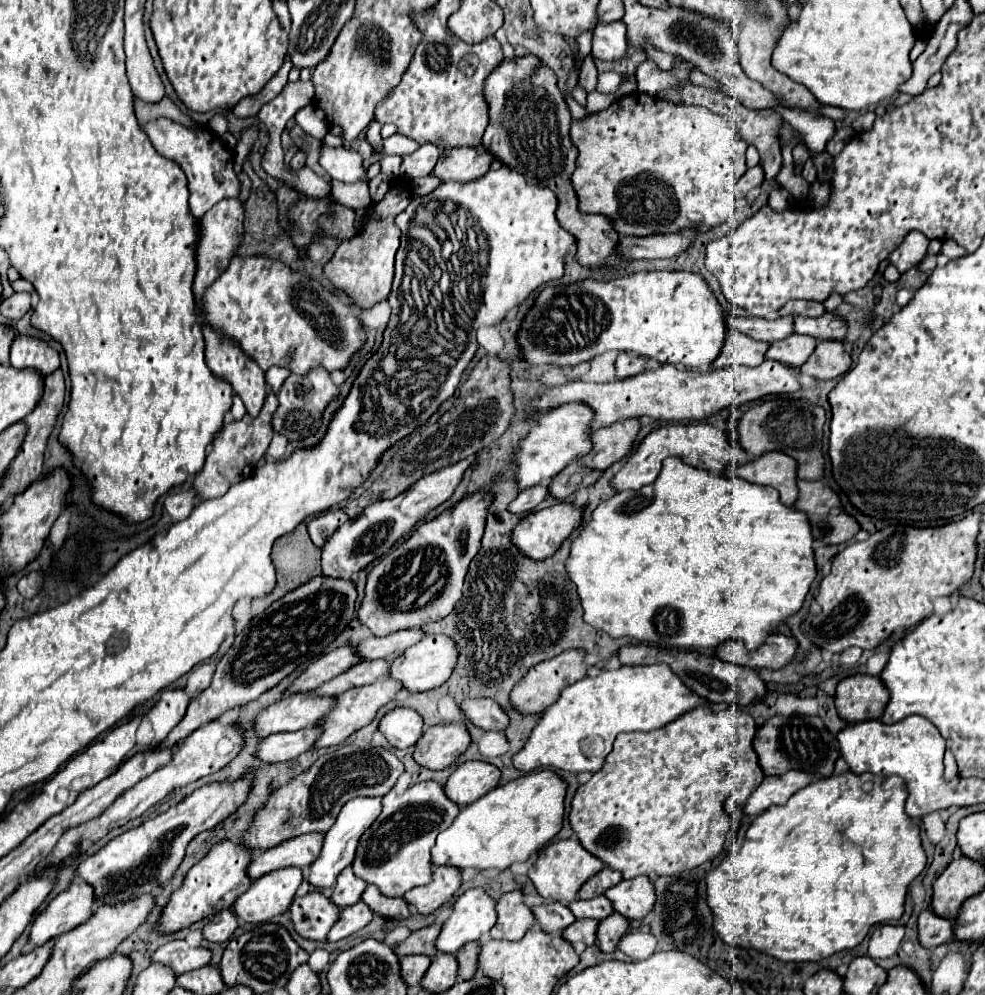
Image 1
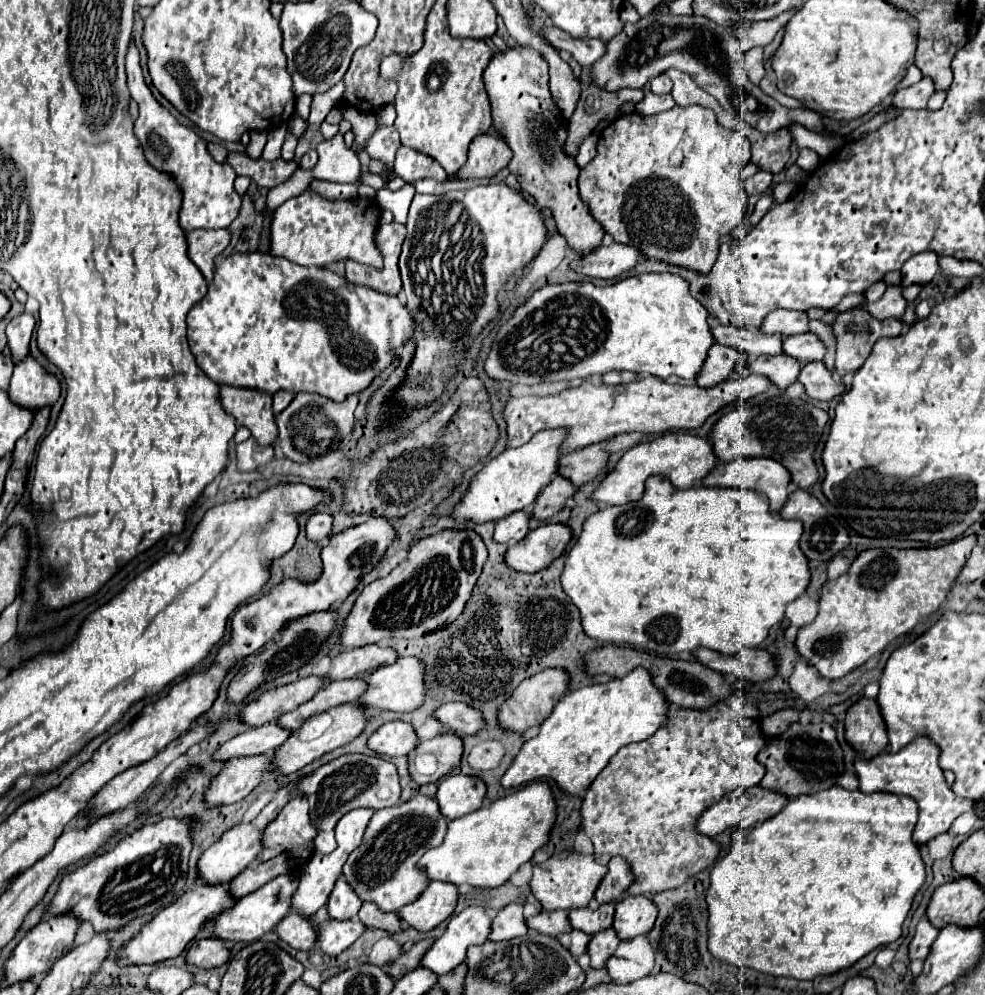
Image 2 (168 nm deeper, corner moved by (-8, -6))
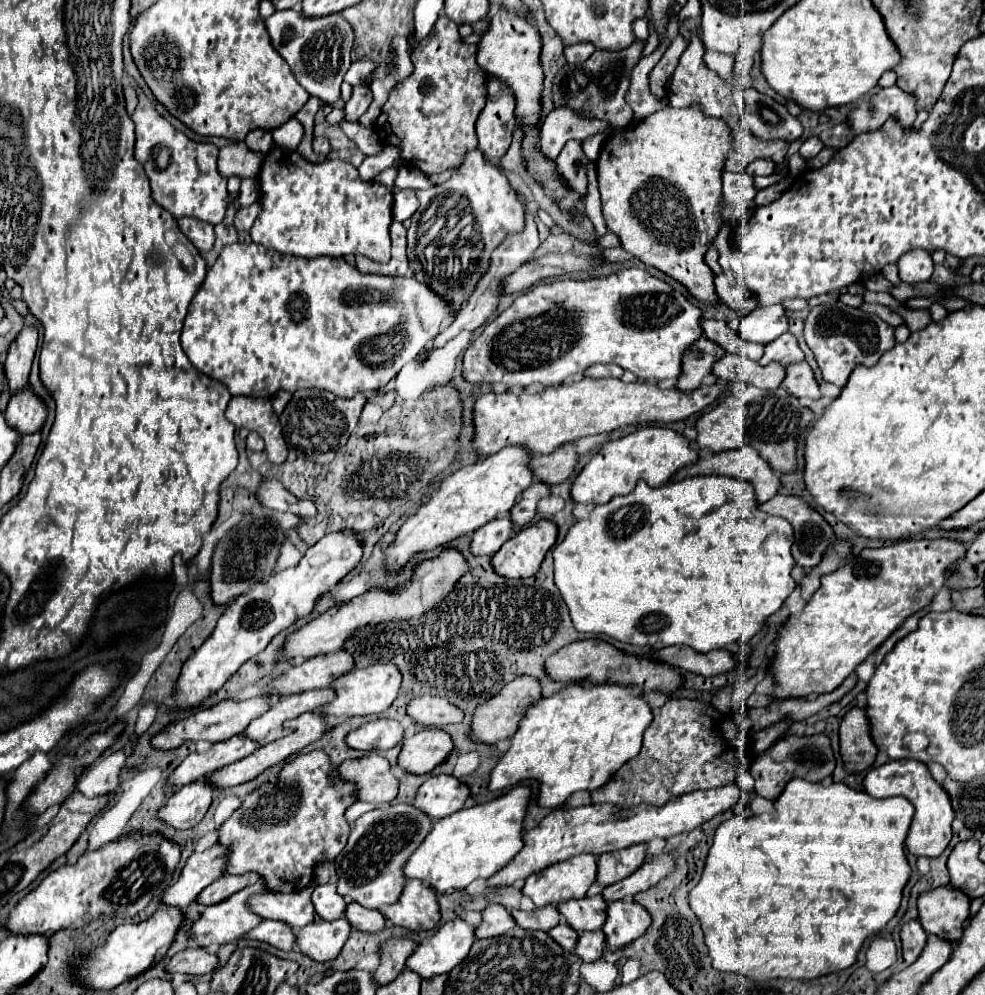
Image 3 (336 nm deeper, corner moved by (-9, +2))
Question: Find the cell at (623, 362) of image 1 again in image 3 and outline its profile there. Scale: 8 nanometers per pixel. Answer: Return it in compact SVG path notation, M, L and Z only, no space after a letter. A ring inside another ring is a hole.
M596 364L592 368L584 370L586 378L620 378L624 370L616 364Z

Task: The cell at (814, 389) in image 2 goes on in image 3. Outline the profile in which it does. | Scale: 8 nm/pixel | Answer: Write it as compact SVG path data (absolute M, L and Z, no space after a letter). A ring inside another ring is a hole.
M806 362L790 364L786 368L786 376L784 376L782 384L796 398L804 398L804 396L814 398L814 400L820 398L820 390L818 390L818 384L814 380L814 372Z

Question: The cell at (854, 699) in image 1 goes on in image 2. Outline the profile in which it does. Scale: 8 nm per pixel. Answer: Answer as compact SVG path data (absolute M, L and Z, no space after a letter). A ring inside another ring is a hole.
M863 696L847 710L845 740L859 752L859 756L865 758L871 758L887 748L885 724L879 714L877 700Z

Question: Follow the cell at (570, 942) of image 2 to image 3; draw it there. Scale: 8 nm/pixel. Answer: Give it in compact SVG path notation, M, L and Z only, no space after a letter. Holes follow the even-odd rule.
M558 924L558 926L554 926L548 934L552 936L552 940L556 940L556 942L558 942L564 950L568 950L568 952L574 948L574 944L576 944L576 940L578 940L576 930L572 930L568 924Z

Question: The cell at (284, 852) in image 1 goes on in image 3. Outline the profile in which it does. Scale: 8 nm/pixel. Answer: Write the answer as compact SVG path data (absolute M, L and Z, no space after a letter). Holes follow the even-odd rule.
M248 872L248 874L242 874L242 876L228 876L228 874L224 874L224 876L220 876L218 880L214 880L212 886L208 886L208 888L204 888L204 890L200 892L198 902L204 904L204 906L218 904L218 902L230 898L232 894L240 892L242 888L256 884L258 880L260 880L260 876L254 874L254 872Z

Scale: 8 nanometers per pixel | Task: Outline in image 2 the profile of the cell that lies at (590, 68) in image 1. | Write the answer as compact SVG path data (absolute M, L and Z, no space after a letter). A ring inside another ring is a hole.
M587 88L585 92L581 92L577 108L569 120L569 138L565 144L565 152L575 156L577 144L581 142L581 138L593 132L599 120L617 118L619 106L623 102L637 104L641 98L643 90L639 88L623 88L615 92L607 92L603 88Z

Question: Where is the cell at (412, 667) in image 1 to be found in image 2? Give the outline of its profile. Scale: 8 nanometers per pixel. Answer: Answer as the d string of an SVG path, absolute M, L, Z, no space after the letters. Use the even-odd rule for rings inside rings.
M405 656L399 658L391 666L383 666L367 676L369 688L359 698L359 704L367 708L381 708L381 710L393 710L393 712L411 712L419 708L427 694L427 682L423 680L423 660L417 656Z

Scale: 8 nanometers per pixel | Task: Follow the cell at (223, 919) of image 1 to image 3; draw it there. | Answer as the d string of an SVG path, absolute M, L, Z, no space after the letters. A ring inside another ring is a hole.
M186 948L170 958L170 962L164 966L168 974L190 974L190 976L202 976L208 972L214 972L218 966L218 956L210 954L206 948Z

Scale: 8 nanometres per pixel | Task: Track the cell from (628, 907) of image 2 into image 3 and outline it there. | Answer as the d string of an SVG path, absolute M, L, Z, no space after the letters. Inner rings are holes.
M618 900L608 906L608 918L602 926L608 950L622 950L640 938L650 926L650 914L634 900Z

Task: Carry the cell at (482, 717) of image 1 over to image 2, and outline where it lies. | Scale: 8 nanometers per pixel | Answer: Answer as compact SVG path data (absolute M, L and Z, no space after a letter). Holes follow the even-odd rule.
M447 702L435 710L435 718L439 718L445 726L455 730L457 734L477 734L485 728L483 716L475 712L469 704L463 702Z

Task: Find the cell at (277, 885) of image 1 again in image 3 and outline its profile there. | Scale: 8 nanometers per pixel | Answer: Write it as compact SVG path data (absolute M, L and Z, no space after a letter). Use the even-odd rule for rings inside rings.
M258 880L254 886L248 886L240 892L236 892L234 896L230 896L228 900L216 904L216 906L208 906L200 918L190 926L188 930L188 938L192 940L192 944L200 946L200 948L216 948L220 944L228 944L232 940L238 940L242 938L246 932L250 932L254 926L260 924L260 918L252 912L248 912L248 906L246 906L246 900L252 896L252 894L258 894L258 892L264 892L266 886L262 880Z

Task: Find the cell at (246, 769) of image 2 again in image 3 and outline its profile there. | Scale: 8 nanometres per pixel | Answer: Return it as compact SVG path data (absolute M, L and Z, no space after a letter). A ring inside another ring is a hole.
M204 780L178 788L170 796L166 806L158 810L156 818L178 830L194 828L204 818L206 810L210 808L214 792L216 790L212 790L212 786Z

